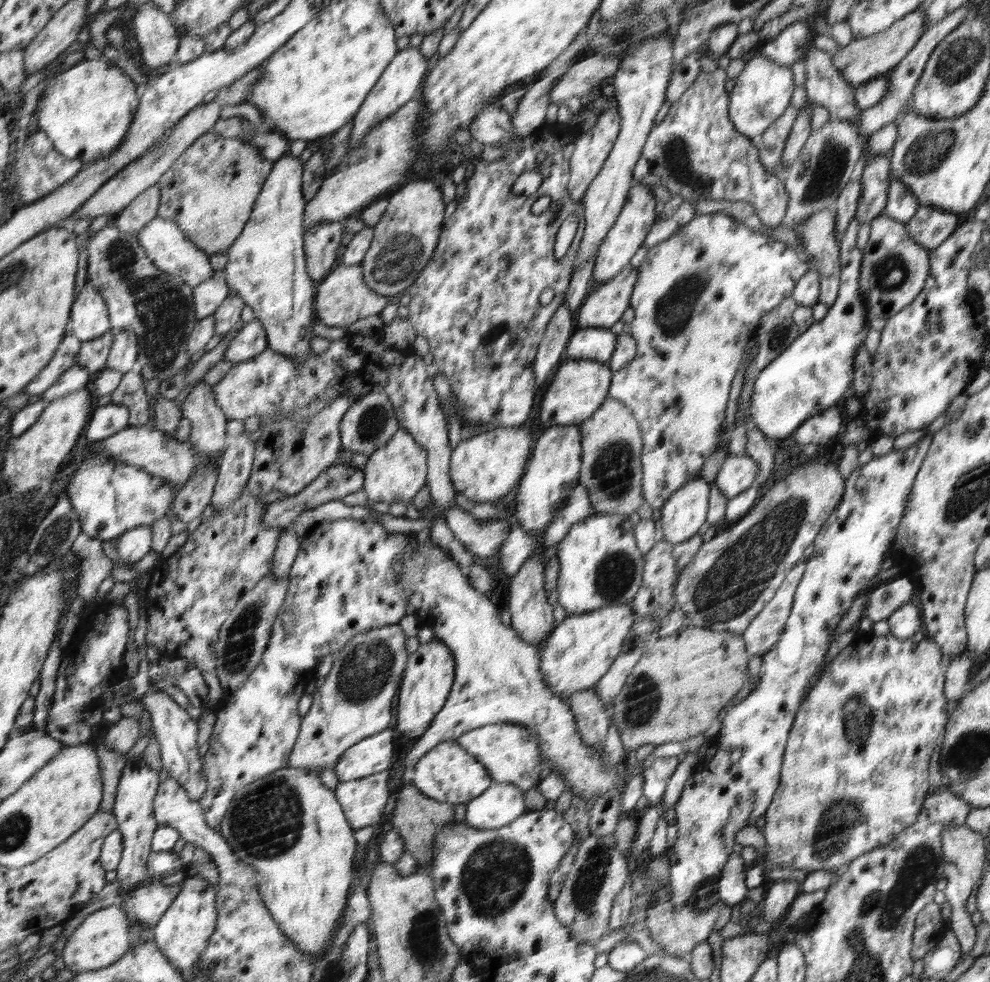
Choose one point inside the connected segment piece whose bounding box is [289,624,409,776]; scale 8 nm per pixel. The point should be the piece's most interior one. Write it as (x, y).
(354, 702)

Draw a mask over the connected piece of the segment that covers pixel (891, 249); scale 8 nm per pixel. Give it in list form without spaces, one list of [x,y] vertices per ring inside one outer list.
[[[882,214],[873,218],[869,225],[869,239],[865,248],[865,257],[862,258],[861,289],[868,300],[869,320],[873,318],[887,320],[901,313],[916,299],[916,296],[920,295],[920,291],[924,288],[924,280],[928,278],[928,250],[920,248],[920,243],[908,233],[905,223],[897,219]]]

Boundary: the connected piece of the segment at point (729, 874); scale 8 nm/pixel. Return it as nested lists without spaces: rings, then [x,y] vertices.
[[[739,852],[729,855],[729,861],[725,864],[725,869],[719,878],[718,894],[720,900],[731,906],[740,902],[746,903],[749,888],[745,885],[744,860]]]

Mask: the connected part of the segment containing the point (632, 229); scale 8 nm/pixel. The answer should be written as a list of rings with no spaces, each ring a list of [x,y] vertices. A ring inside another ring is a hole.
[[[635,184],[630,190],[628,201],[625,202],[624,208],[621,210],[614,226],[609,230],[608,236],[604,240],[604,244],[600,246],[595,258],[593,268],[593,281],[595,286],[600,286],[603,282],[610,281],[616,277],[626,265],[630,264],[630,259],[638,248],[643,246],[645,238],[650,234],[654,222],[656,222],[656,200],[654,200],[653,190],[648,185]]]

